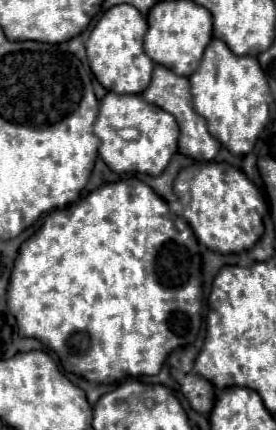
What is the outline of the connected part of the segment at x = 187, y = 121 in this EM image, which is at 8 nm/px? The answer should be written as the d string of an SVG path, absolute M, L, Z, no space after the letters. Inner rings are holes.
M156 65L154 67L154 73L152 73L152 83L150 87L142 93L142 97L148 101L148 103L154 103L158 105L160 109L172 113L176 117L176 123L180 127L180 137L178 137L178 151L186 157L192 157L196 161L212 161L220 149L220 143L208 133L206 129L206 121L204 117L200 117L196 111L194 111L194 105L192 105L192 95L190 95L190 83L186 77L180 77L176 73L172 73L170 69L162 67L162 65Z

